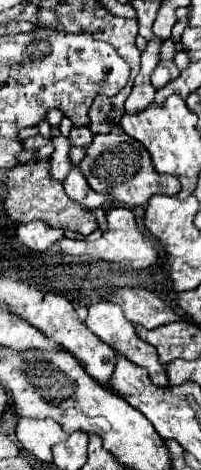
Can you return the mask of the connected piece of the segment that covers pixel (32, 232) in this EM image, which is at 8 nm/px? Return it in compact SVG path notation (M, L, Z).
M28 222L28 224L18 224L16 228L16 236L18 240L28 246L34 252L46 252L54 242L58 242L64 236L64 230L56 230L50 228L44 222Z

